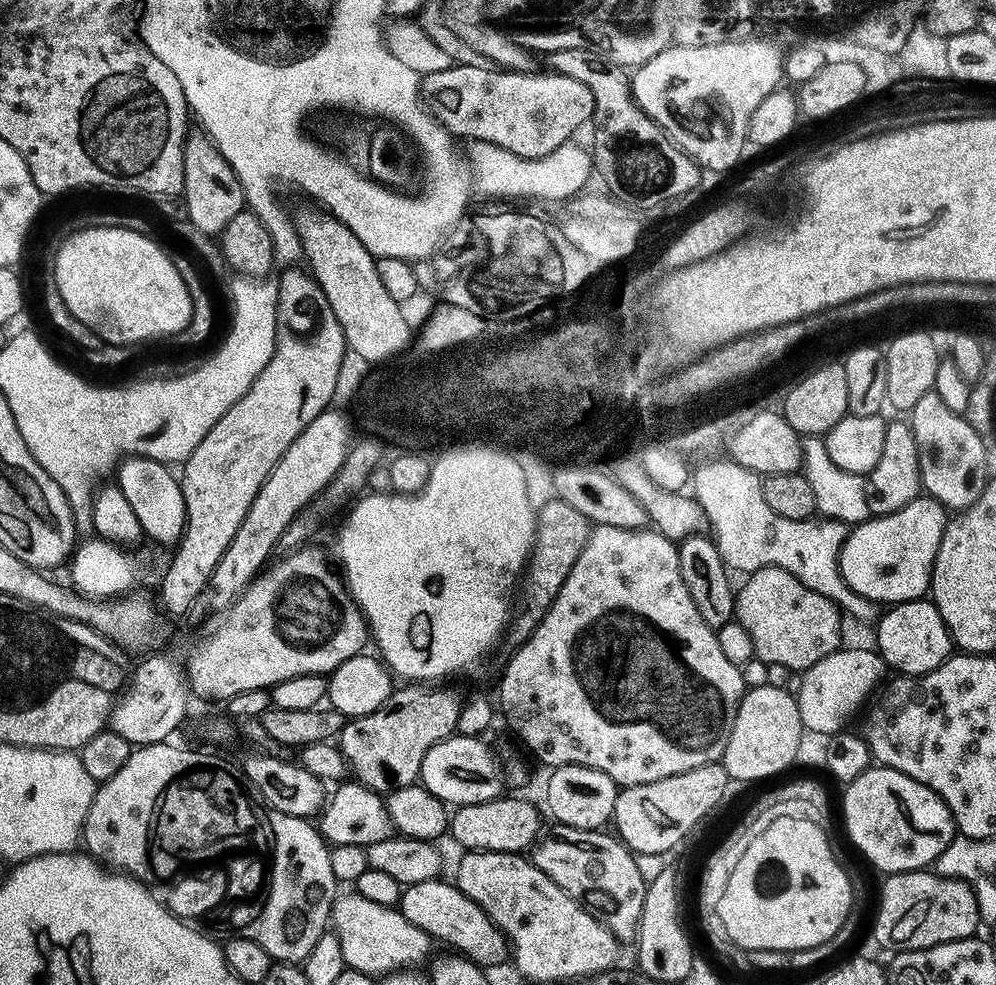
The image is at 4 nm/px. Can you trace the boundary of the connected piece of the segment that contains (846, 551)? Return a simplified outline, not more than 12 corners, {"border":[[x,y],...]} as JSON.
{"border":[[921,494],[849,531],[840,573],[876,606],[929,595],[950,513]]}

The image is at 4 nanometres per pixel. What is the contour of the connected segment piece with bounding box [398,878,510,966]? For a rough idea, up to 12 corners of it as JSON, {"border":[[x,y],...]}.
{"border":[[444,878],[409,884],[400,912],[433,941],[481,965],[510,945]]}

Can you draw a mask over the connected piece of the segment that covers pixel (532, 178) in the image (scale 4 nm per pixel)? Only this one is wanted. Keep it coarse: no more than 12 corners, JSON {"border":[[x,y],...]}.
{"border":[[481,140],[474,188],[512,200],[579,195],[591,167],[576,142],[524,159]]}

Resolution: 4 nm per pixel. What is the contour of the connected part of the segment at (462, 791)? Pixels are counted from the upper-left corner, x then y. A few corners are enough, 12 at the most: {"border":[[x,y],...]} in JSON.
{"border":[[453,734],[422,758],[422,787],[448,806],[502,792],[479,735]]}

